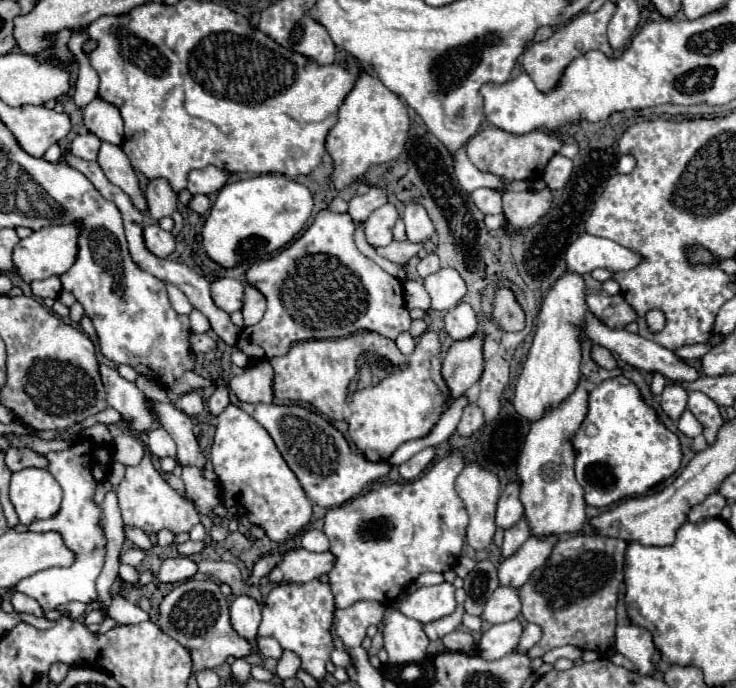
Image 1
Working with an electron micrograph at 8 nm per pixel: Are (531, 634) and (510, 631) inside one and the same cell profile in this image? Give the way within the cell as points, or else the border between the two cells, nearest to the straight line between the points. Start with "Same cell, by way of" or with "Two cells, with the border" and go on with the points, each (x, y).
Two cells, with the border (517, 649), (517, 646), (519, 645), (524, 630), (524, 624)

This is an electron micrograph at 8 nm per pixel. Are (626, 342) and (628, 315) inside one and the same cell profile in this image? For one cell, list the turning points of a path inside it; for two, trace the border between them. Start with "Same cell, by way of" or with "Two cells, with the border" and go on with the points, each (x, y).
Two cells, with the border (589, 312), (593, 313), (593, 316), (596, 316), (600, 321), (604, 321), (604, 323), (608, 325), (609, 328), (626, 329)

